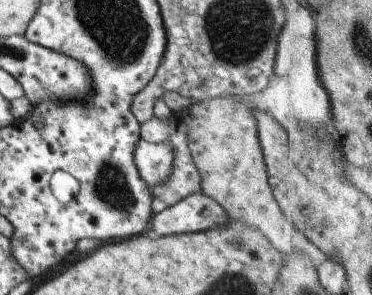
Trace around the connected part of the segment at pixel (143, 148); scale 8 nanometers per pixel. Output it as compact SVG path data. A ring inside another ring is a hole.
M139 139L133 155L138 174L150 188L162 184L172 174L172 170L174 169L174 149L170 143L149 143Z

